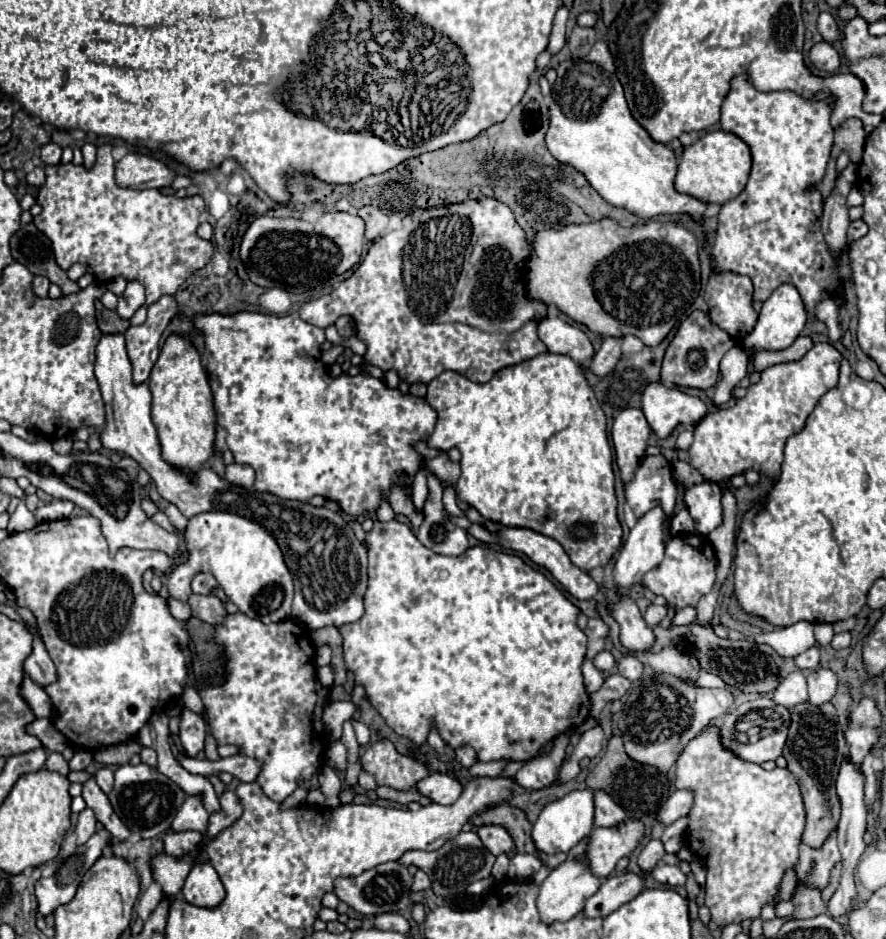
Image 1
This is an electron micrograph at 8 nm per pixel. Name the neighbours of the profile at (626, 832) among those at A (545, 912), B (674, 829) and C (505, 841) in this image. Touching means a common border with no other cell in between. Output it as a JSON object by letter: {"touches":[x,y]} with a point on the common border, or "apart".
{"A":{"touches":[588,863]},"B":"apart","C":"apart"}

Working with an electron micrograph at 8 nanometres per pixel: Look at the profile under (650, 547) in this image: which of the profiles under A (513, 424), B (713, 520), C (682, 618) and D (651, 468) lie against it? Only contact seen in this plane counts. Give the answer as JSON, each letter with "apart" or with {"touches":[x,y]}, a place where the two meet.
{"A":{"touches":[618,549]},"B":"apart","C":"apart","D":{"touches":[653,508]}}

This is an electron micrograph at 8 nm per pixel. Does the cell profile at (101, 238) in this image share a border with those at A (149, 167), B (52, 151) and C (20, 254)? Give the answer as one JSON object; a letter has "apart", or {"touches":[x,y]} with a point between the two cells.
{"A":{"touches":[128,187]},"B":{"touches":[52,164]},"C":{"touches":[51,245]}}

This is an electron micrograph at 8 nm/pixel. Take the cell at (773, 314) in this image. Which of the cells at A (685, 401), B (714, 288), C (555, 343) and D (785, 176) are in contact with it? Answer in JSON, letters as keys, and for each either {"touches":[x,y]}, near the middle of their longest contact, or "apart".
{"A":"apart","B":{"touches":[752,330]},"C":"apart","D":{"touches":[798,292]}}

